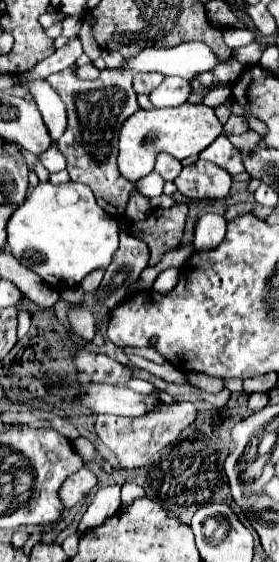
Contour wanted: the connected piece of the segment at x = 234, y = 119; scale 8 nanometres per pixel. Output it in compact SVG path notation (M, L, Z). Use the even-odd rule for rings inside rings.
M231 115L228 122L224 124L224 135L240 135L248 130L248 121L243 115Z

